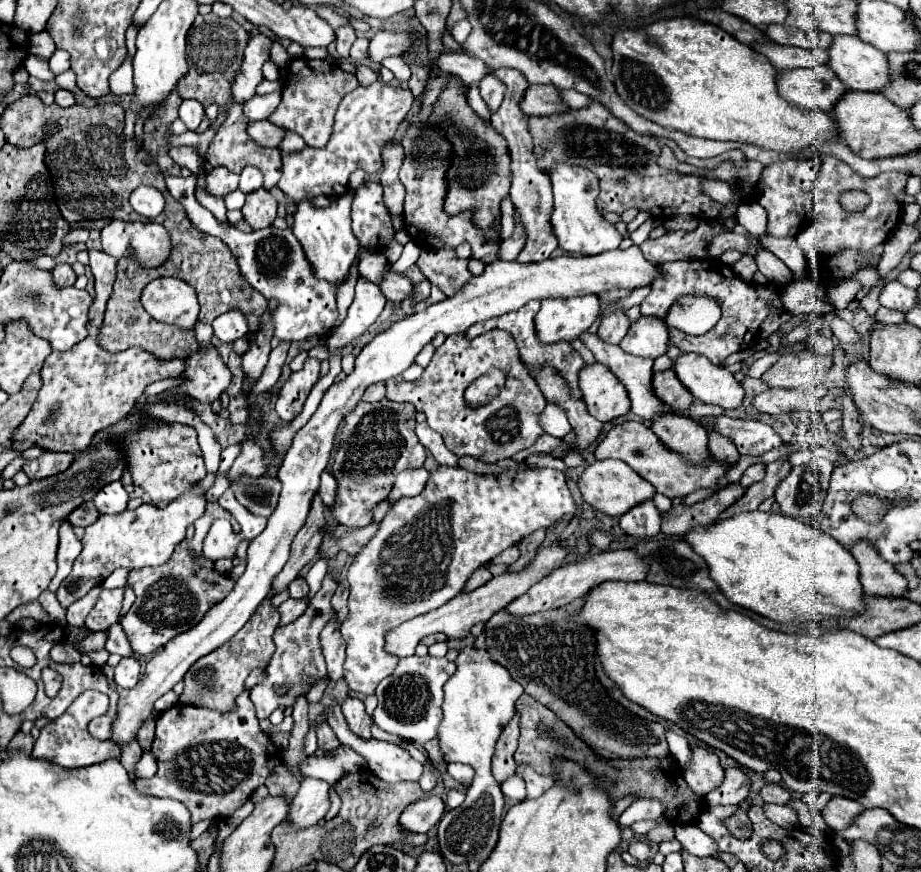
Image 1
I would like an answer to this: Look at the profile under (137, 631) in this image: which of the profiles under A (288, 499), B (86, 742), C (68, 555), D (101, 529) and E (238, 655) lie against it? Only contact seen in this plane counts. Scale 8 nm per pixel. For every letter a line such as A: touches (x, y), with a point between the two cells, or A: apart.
A: touches (201, 616)
B: apart
C: apart
D: touches (160, 564)
E: apart

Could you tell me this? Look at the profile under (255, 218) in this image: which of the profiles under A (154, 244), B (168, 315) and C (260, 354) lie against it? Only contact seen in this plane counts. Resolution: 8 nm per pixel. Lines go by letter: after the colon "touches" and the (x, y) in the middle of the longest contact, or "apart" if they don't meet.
A: apart
B: apart
C: apart

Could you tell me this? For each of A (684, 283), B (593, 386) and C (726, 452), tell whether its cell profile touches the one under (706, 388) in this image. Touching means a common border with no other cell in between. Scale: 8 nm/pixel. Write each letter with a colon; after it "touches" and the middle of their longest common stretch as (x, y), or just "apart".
A: touches (704, 356)
B: apart
C: apart

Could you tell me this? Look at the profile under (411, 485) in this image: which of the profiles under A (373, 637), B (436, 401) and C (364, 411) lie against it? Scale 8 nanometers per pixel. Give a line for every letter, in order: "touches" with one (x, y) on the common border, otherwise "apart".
A: touches (414, 495)
B: apart
C: touches (396, 477)

